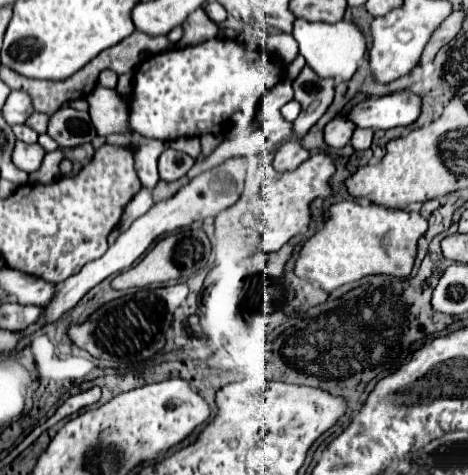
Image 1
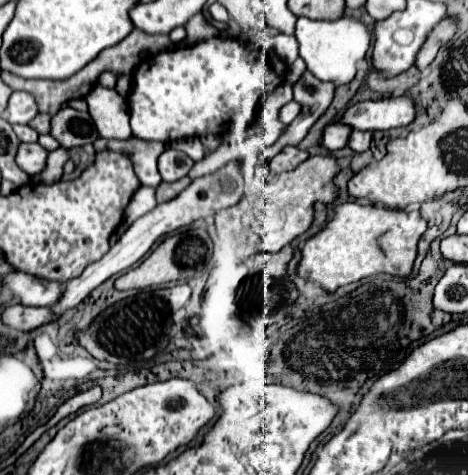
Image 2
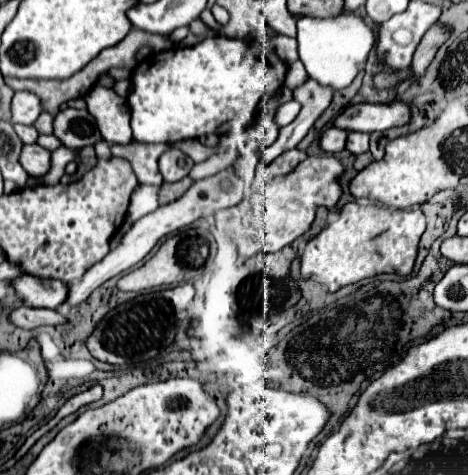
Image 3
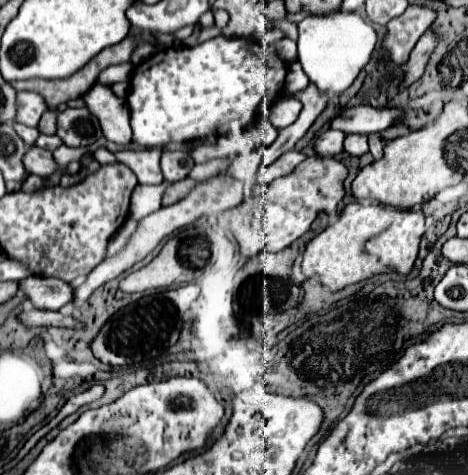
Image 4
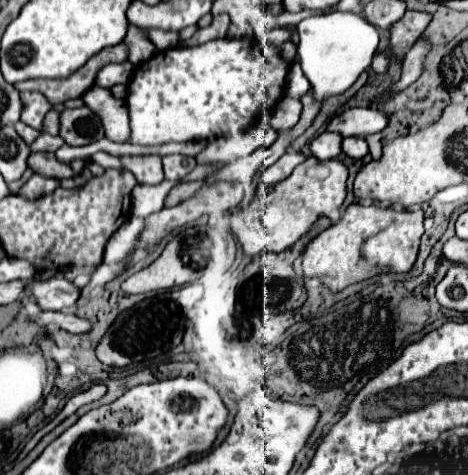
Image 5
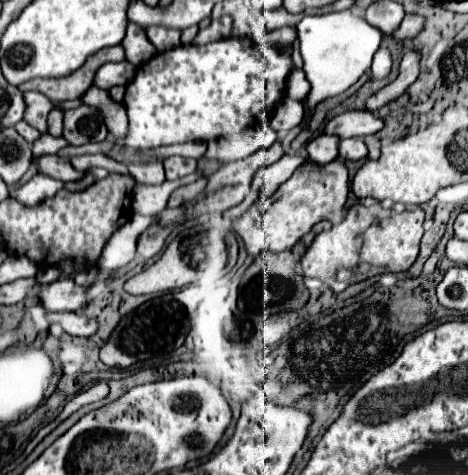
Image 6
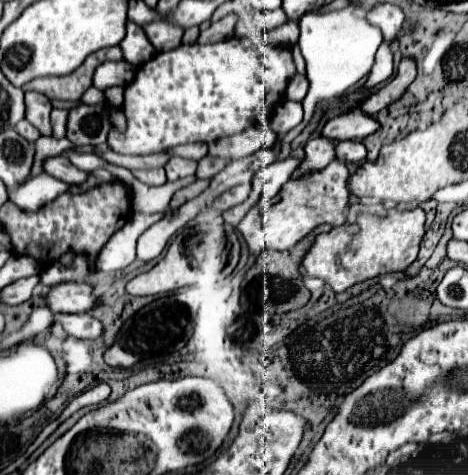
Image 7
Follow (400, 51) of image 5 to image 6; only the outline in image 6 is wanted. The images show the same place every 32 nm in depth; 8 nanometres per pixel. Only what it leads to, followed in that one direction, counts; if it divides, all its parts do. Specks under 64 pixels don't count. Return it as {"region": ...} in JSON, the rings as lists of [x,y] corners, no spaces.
{"region":[[[406,14],[404,20],[400,22],[400,26],[394,30],[392,38],[394,38],[398,44],[402,44],[404,40],[412,40],[412,38],[424,28],[424,22],[426,22],[424,16],[418,16],[418,14]]]}

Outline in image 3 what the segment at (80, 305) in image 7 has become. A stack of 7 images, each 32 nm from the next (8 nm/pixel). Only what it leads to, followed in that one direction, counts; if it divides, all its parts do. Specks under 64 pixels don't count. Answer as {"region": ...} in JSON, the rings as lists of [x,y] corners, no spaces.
{"region":[[[30,274],[18,276],[16,280],[10,280],[14,292],[22,298],[24,304],[32,308],[58,308],[68,294],[66,284],[60,280],[44,280]]]}

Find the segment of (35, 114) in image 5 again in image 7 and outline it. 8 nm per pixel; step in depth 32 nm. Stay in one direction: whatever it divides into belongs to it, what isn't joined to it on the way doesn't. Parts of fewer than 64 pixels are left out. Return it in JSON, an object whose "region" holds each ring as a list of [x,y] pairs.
{"region":[[[26,92],[26,120],[40,130],[40,134],[50,136],[50,110],[52,104],[44,94],[38,92]]]}

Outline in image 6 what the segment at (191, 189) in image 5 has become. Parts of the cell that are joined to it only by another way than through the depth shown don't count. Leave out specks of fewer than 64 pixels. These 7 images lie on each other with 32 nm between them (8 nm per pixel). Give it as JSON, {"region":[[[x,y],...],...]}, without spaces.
{"region":[[[200,178],[196,182],[192,182],[192,184],[186,184],[186,186],[176,188],[170,194],[170,198],[168,198],[168,208],[176,208],[176,206],[182,206],[188,200],[194,200],[204,188],[206,188],[206,178]]]}

